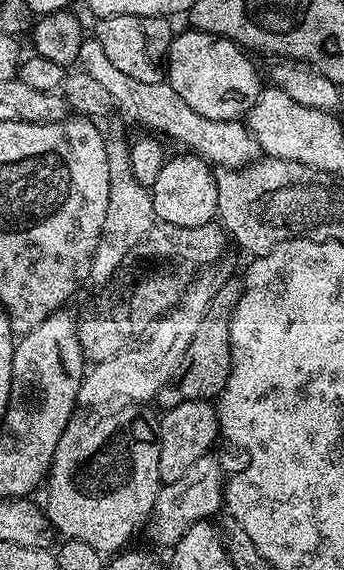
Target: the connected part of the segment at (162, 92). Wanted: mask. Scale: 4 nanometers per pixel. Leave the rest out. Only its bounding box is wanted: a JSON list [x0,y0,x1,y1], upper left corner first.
[77,37,261,169]

